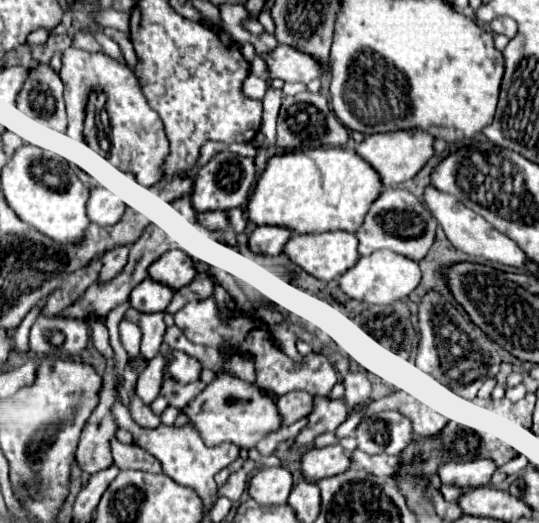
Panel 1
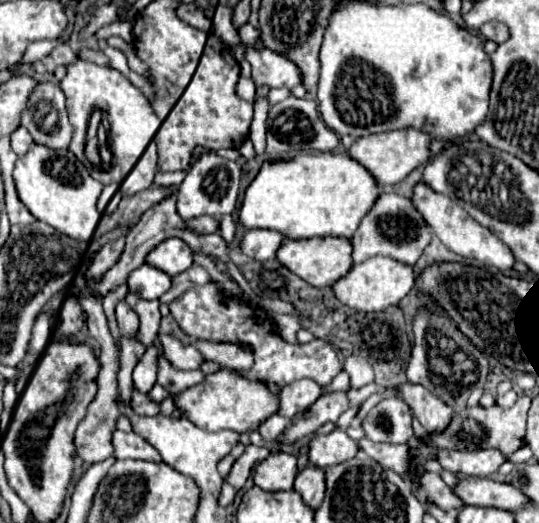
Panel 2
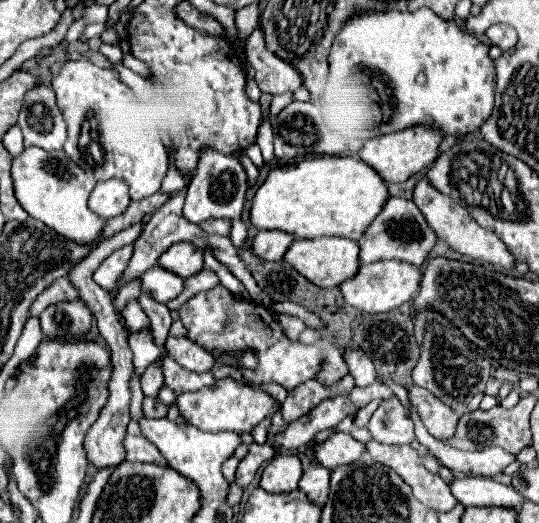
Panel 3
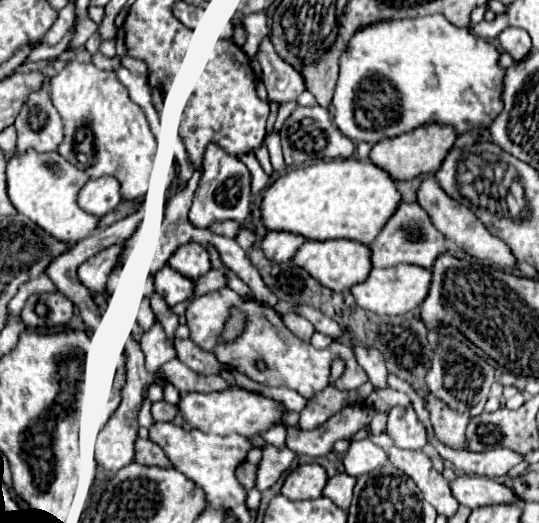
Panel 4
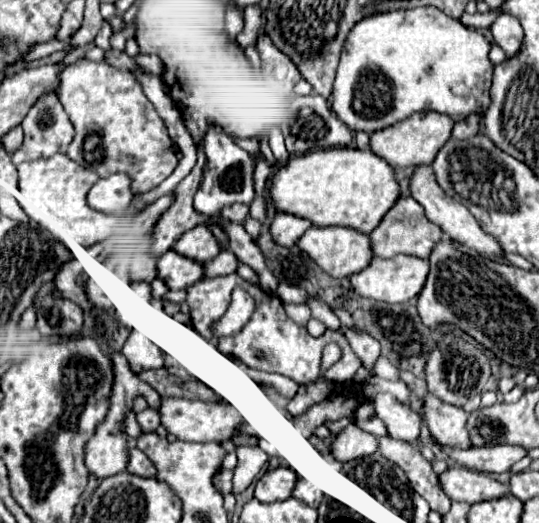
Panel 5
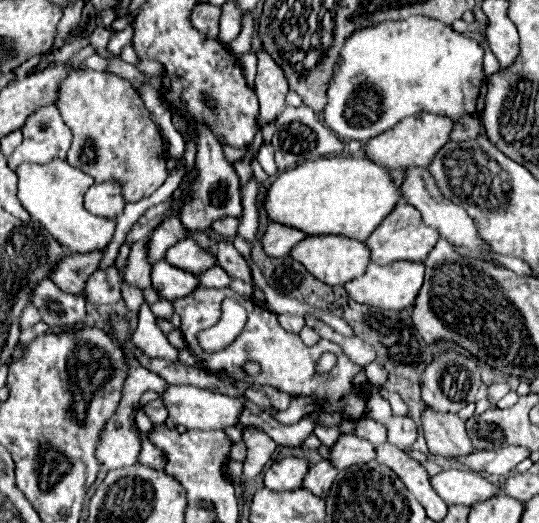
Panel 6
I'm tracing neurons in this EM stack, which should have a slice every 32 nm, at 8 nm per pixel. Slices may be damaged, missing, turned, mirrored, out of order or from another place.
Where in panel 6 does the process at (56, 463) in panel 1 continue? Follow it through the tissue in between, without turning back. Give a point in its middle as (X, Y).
(67, 386)

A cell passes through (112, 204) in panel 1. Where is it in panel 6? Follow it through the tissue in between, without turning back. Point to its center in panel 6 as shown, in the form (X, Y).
(103, 200)

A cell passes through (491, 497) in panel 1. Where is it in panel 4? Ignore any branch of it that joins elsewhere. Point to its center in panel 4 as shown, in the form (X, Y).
(474, 492)

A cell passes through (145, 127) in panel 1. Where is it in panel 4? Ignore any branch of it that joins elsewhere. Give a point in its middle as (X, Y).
(123, 144)

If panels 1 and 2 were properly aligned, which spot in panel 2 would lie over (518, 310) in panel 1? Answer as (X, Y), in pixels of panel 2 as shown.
(508, 316)

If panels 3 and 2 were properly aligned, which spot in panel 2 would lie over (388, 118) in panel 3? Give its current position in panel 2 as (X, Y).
(381, 115)

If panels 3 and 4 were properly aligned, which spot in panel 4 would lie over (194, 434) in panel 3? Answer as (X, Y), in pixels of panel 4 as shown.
(202, 437)

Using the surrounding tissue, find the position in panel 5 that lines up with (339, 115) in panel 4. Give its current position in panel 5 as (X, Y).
(338, 102)

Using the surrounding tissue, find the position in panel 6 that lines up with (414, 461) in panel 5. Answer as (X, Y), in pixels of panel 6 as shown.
(410, 466)

